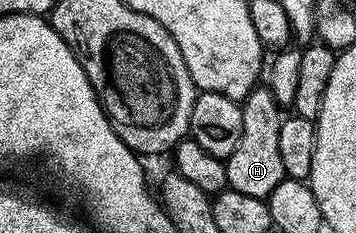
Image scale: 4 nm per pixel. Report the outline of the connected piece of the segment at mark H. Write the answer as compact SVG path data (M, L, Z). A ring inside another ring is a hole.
M256 87L241 102L244 115L244 131L240 131L240 143L236 151L225 158L226 184L240 191L240 195L252 195L269 199L272 191L287 180L284 163L280 160L280 123L284 116L283 106L276 103L269 87Z

